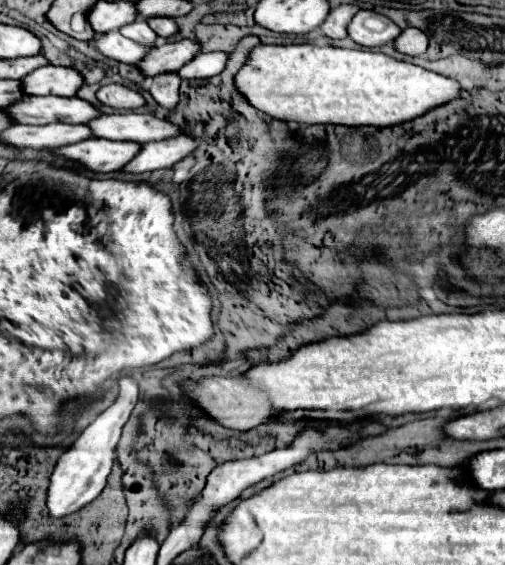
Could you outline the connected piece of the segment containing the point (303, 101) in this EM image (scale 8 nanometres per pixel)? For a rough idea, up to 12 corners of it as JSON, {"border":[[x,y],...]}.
{"border":[[256,46],[234,76],[296,124],[394,126],[458,82],[368,50]]}

